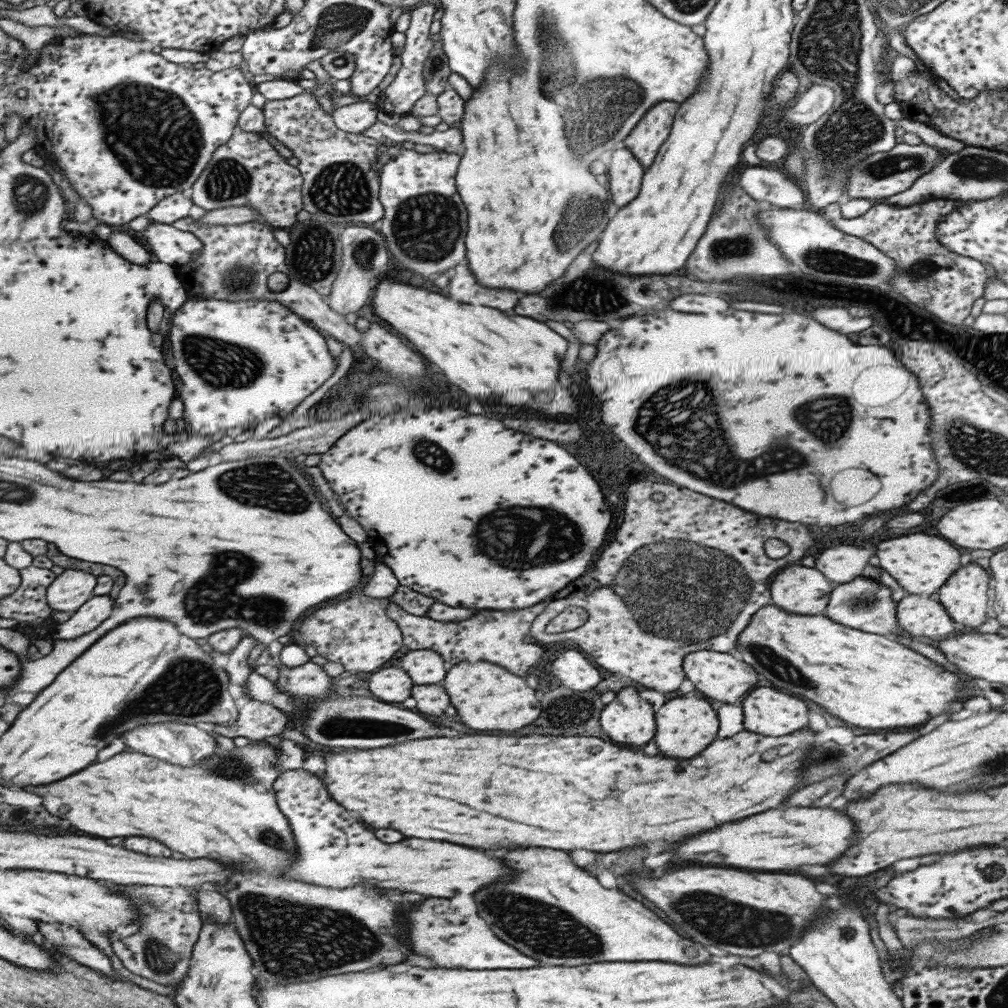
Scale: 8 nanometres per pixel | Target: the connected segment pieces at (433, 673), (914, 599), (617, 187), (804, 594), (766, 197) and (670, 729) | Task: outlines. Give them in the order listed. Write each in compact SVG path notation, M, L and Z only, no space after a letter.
M419 649L408 651L401 658L401 668L412 680L413 685L437 684L443 680L447 666L436 652Z
M936 593L930 595L905 594L896 603L896 621L905 635L913 639L929 640L931 644L953 635L953 621L939 604Z
M628 148L616 149L611 153L605 175L612 203L617 208L624 207L637 196L644 169Z
M814 566L783 567L770 582L770 602L798 615L822 614L832 584Z
M749 165L739 174L738 185L753 199L779 208L805 204L802 185L788 175L757 165Z
M679 696L673 700L667 700L657 712L655 712L655 744L659 752L665 756L675 758L691 758L699 754L717 734L717 716L713 708L701 700L701 698L687 698Z

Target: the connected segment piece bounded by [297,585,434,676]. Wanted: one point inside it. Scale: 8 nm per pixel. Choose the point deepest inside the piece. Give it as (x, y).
(356, 632)

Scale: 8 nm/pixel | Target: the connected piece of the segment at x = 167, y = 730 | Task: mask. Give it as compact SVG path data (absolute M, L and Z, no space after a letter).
M169 722L153 725L147 724L123 734L121 738L130 750L154 756L159 760L164 760L175 766L193 766L196 762L216 752L216 742L211 736L211 733L205 733L203 730L199 730L191 724Z

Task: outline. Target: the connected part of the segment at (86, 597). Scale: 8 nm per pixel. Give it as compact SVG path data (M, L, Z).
M65 570L48 590L48 603L59 612L77 612L94 597L98 576L84 570Z

